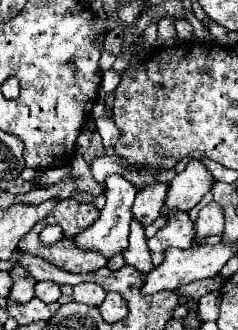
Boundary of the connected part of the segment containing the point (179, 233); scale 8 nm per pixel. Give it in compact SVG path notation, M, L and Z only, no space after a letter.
M175 212L173 216L169 214L167 226L163 226L153 238L147 240L155 266L163 262L163 252L169 246L191 248L191 244L193 244L193 222L189 220L187 212Z

